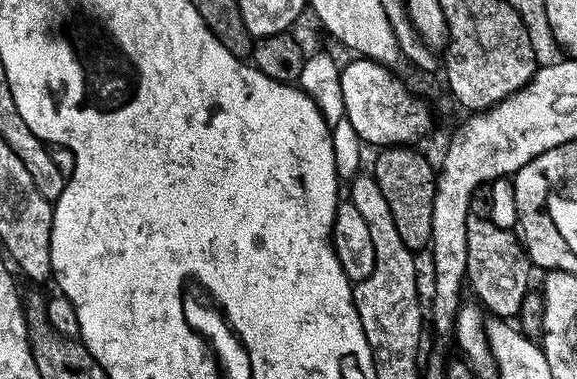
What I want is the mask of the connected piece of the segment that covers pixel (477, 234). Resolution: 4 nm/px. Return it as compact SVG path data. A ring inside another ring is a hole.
M472 215L466 220L468 227L468 263L466 281L479 297L481 308L487 314L503 319L514 319L521 311L521 301L525 299L530 285L532 264L523 248L517 232L496 227L489 216Z

